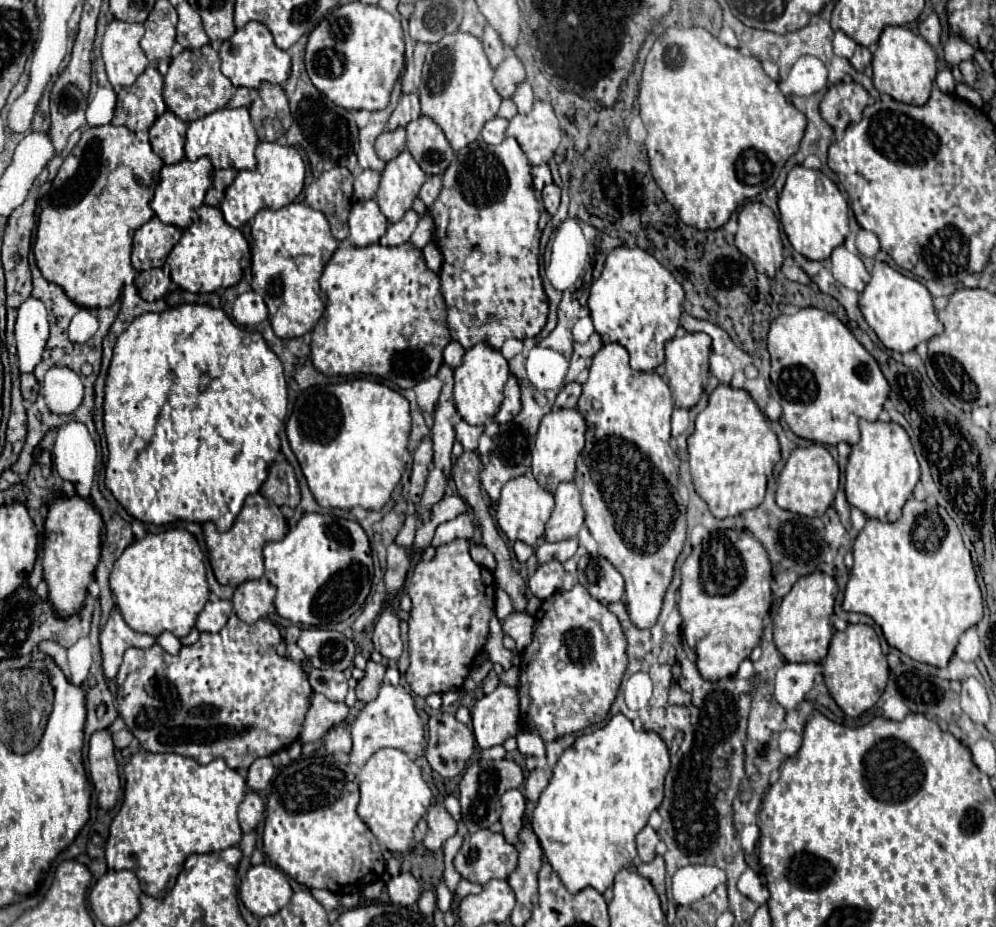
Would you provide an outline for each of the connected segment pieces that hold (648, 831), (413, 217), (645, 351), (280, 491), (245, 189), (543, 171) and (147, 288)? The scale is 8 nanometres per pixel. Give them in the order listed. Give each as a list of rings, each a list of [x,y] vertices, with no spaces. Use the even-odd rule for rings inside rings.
[[[652,826],[642,828],[642,832],[636,836],[636,844],[638,844],[638,856],[642,862],[652,862],[656,852],[656,844],[658,844],[658,834],[652,830]]]
[[[408,210],[402,220],[394,222],[394,224],[388,224],[388,230],[382,236],[380,244],[382,246],[400,246],[400,244],[408,242],[416,224],[418,224],[418,220],[420,220],[420,216],[414,210]]]
[[[618,246],[608,254],[602,276],[592,284],[588,306],[590,306],[590,316],[594,320],[596,332],[602,338],[622,344],[630,354],[630,366],[634,370],[650,372],[664,362],[664,344],[670,338],[674,338],[674,334],[680,326],[682,302],[684,302],[682,286],[674,280],[674,276],[654,256],[650,256],[648,252],[644,252],[640,248]]]
[[[286,460],[274,462],[268,470],[268,478],[260,488],[260,494],[276,506],[296,508],[300,502],[300,488],[292,466]]]
[[[260,142],[256,148],[256,158],[258,168],[254,172],[240,170],[232,186],[226,190],[226,198],[220,205],[224,220],[234,228],[250,222],[256,216],[256,212],[260,212],[266,206],[270,210],[278,210],[282,206],[292,204],[304,188],[306,166],[296,148],[280,146],[278,142]]]
[[[548,164],[544,166],[534,166],[532,168],[532,182],[534,182],[534,188],[540,192],[544,186],[552,184],[552,176],[550,176],[550,168]]]
[[[160,268],[160,270],[140,272],[134,284],[136,284],[140,296],[142,296],[146,302],[154,302],[154,300],[158,300],[158,298],[162,298],[162,296],[166,294],[168,284],[170,284],[170,278],[168,278],[168,274]]]

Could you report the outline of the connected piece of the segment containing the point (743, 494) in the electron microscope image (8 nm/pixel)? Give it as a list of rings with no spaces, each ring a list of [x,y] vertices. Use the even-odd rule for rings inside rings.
[[[720,384],[708,400],[706,410],[702,410],[696,418],[696,430],[688,436],[688,454],[690,454],[690,472],[696,494],[708,504],[708,510],[714,518],[722,520],[728,516],[738,516],[746,510],[760,506],[764,500],[766,480],[772,474],[774,464],[780,460],[778,438],[770,428],[770,422],[764,418],[760,408],[752,402],[748,392],[734,390],[730,386]]]

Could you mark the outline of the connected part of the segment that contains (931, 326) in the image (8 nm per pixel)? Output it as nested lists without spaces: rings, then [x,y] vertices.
[[[886,262],[874,264],[872,278],[860,296],[860,310],[880,342],[896,352],[908,352],[920,342],[926,342],[932,336],[944,332],[942,322],[936,318],[928,288],[922,282],[890,268]]]

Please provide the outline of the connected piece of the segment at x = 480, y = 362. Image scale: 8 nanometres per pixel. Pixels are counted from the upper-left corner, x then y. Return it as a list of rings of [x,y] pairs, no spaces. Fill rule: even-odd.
[[[480,342],[480,346],[474,346],[472,350],[466,350],[464,362],[460,368],[454,370],[454,406],[462,420],[466,420],[472,426],[482,426],[490,422],[504,400],[504,384],[510,376],[508,362],[498,350],[488,350]]]

